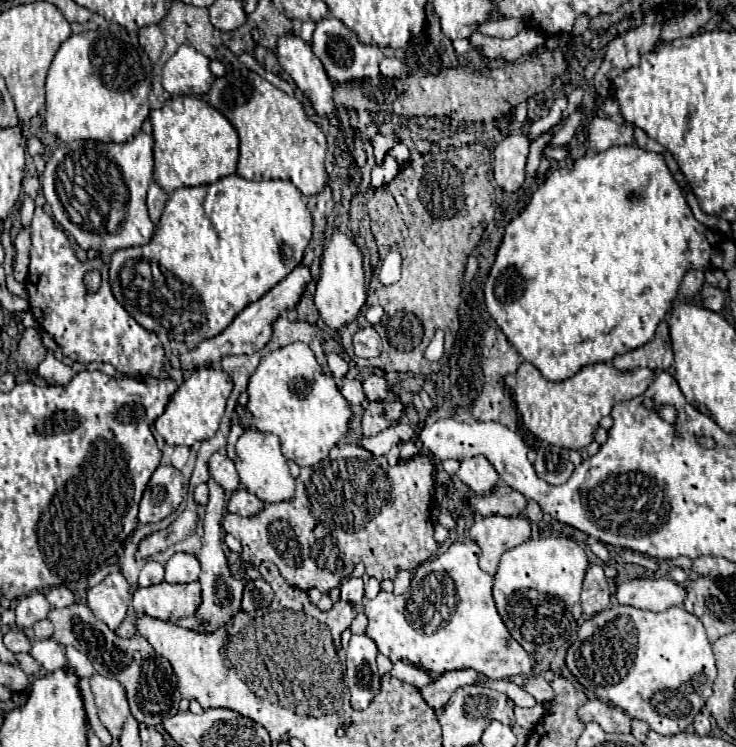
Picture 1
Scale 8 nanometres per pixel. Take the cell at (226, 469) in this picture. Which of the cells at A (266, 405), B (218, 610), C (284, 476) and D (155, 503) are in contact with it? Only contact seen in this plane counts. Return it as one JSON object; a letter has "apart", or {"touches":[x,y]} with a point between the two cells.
{"A":"apart","B":{"touches":[220,485]},"C":{"touches":[236,470]},"D":"apart"}

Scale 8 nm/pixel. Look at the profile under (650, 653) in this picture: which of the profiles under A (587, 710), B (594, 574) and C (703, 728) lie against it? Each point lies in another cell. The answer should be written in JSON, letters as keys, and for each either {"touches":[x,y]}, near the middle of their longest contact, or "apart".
{"A":{"touches":[614,706]},"B":{"touches":[598,611]},"C":{"touches":[694,718]}}

